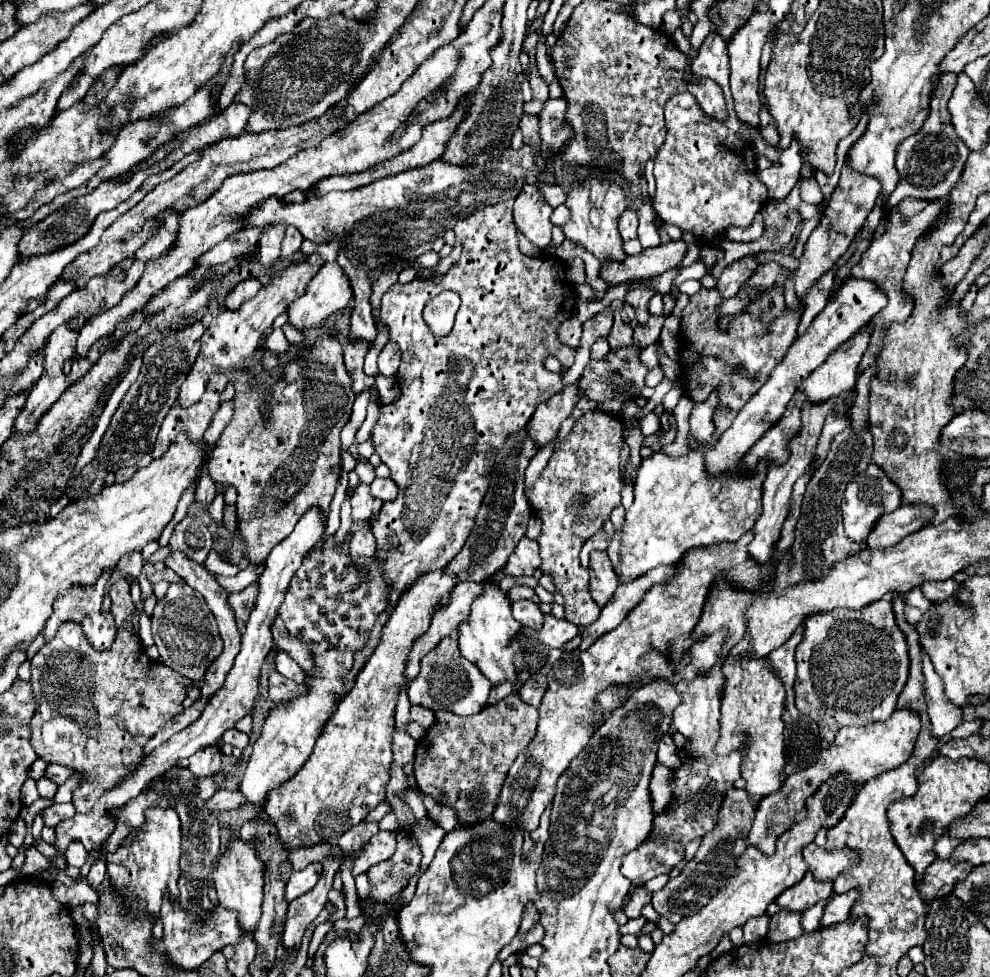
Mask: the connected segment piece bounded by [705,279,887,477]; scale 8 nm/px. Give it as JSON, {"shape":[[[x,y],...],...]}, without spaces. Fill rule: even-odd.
{"shape":[[[847,279],[839,287],[839,291],[831,297],[831,301],[825,305],[825,309],[813,319],[807,333],[793,341],[781,365],[773,369],[769,381],[745,403],[745,407],[735,417],[733,425],[721,435],[721,439],[711,449],[711,453],[705,455],[705,467],[709,469],[709,473],[713,473],[713,477],[721,477],[721,473],[729,473],[729,469],[733,469],[733,465],[737,465],[737,461],[741,461],[745,453],[761,439],[761,433],[765,433],[769,425],[775,425],[779,421],[793,393],[801,387],[801,383],[809,377],[809,373],[815,371],[853,333],[857,333],[863,325],[867,325],[885,305],[887,305],[887,297],[885,293],[881,293],[881,289],[873,289],[869,281]]]}

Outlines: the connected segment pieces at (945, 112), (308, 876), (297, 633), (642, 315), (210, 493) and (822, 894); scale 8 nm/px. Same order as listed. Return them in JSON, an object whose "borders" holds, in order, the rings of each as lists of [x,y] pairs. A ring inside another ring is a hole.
{"borders":[[[[951,73],[939,79],[935,97],[931,101],[931,115],[927,117],[925,125],[921,127],[921,133],[907,137],[905,141],[901,141],[901,145],[897,147],[897,171],[901,171],[901,185],[897,185],[897,189],[885,199],[885,197],[877,197],[877,203],[873,207],[873,211],[869,213],[867,221],[865,221],[865,229],[861,233],[865,233],[865,239],[875,231],[875,227],[879,225],[879,221],[883,219],[885,209],[897,207],[903,199],[913,197],[913,199],[935,199],[935,197],[945,197],[949,193],[949,189],[953,189],[953,185],[957,185],[957,181],[961,179],[965,161],[969,157],[969,149],[965,147],[965,143],[957,137],[951,121],[949,121],[949,109],[947,109],[947,101],[951,99],[953,87],[955,87],[957,77],[953,77]]],[[[315,861],[313,865],[307,865],[301,871],[291,873],[291,877],[287,881],[287,887],[285,887],[285,899],[293,901],[299,895],[311,891],[317,885],[319,877],[321,877],[321,863],[319,861]]],[[[331,547],[309,553],[301,569],[293,575],[279,615],[289,633],[315,655],[315,677],[307,677],[305,681],[309,687],[307,695],[271,709],[263,733],[253,745],[253,755],[239,789],[249,803],[265,801],[269,789],[293,777],[309,759],[317,737],[335,711],[333,693],[343,687],[343,677],[353,665],[355,651],[365,645],[377,615],[389,609],[389,589],[381,577],[379,565],[379,559],[375,559],[369,569],[369,579],[361,581],[351,555],[341,551],[341,547]]],[[[636,282],[626,295],[625,302],[635,309],[639,325],[645,324],[649,319],[648,304],[654,294],[654,291]]],[[[203,469],[201,475],[199,475],[199,483],[197,483],[197,491],[195,491],[195,501],[201,503],[203,509],[209,509],[213,499],[215,499],[215,483],[209,477],[209,471]]],[[[807,873],[801,883],[793,885],[785,893],[781,893],[775,899],[775,903],[781,909],[793,911],[793,913],[803,913],[805,909],[813,907],[815,903],[827,899],[831,895],[831,889],[833,889],[833,883],[829,883],[829,881],[823,881],[823,883],[815,881],[811,877],[811,873]]]]}

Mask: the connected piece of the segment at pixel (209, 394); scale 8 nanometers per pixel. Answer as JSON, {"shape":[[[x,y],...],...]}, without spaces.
{"shape":[[[213,369],[201,401],[197,401],[191,407],[173,405],[169,409],[169,413],[167,413],[167,417],[165,417],[161,429],[159,429],[155,447],[151,451],[153,459],[161,457],[167,451],[169,443],[179,433],[187,433],[189,441],[201,441],[205,429],[211,423],[211,417],[219,409],[219,393],[225,389],[227,383],[229,383],[229,377],[225,373],[221,373],[219,369]]]}

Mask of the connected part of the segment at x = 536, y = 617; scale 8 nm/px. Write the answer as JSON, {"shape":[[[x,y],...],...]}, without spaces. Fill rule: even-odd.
{"shape":[[[513,601],[513,617],[523,625],[531,629],[541,629],[543,625],[543,613],[533,601]]]}

